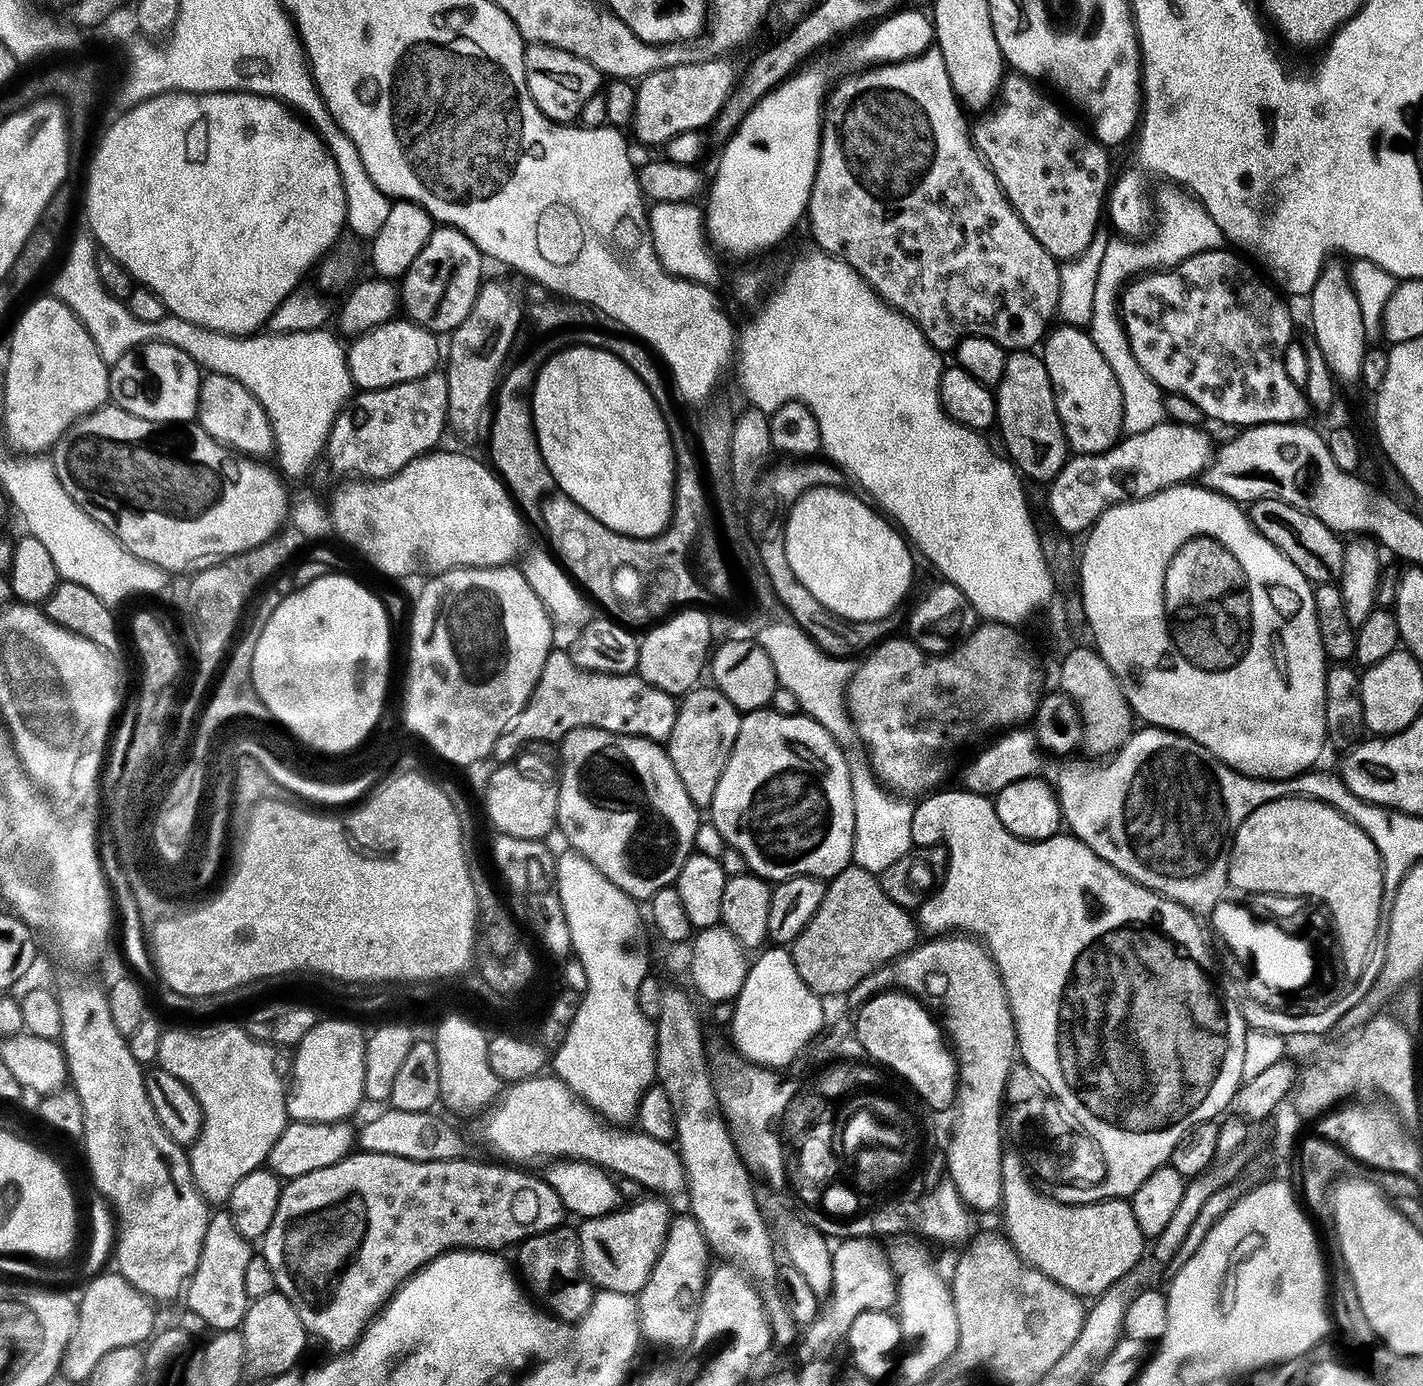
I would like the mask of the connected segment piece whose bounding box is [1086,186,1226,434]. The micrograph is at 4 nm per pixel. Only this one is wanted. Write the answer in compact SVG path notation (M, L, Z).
M1164 186L1160 193L1154 196L1154 230L1156 226L1156 236L1147 238L1112 238L1109 239L1106 250L1102 254L1102 266L1098 266L1098 282L1094 285L1094 314L1090 318L1087 326L1087 333L1092 337L1094 346L1102 350L1102 358L1110 362L1110 370L1114 370L1114 378L1118 378L1119 389L1122 390L1123 400L1123 426L1127 433L1141 433L1142 430L1152 429L1154 426L1163 423L1166 418L1166 400L1163 389L1138 366L1138 358L1134 358L1134 350L1130 350L1130 342L1124 333L1124 323L1120 321L1118 311L1118 301L1122 291L1122 286L1129 280L1149 272L1172 268L1176 264L1181 264L1186 258L1194 254L1203 252L1215 252L1225 247L1226 241L1222 230L1210 218L1210 214L1200 205L1199 200L1191 192L1179 186Z

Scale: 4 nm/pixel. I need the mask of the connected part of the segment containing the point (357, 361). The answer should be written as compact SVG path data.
M393 318L387 324L379 324L369 332L363 332L351 341L347 349L348 369L352 375L352 383L357 389L371 390L373 388L389 388L402 382L410 382L414 378L422 378L430 374L442 360L442 344L439 344L437 333L423 328L407 318Z

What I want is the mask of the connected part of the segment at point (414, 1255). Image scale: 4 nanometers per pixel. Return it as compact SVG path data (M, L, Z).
M361 1150L353 1151L351 1154L344 1157L343 1160L339 1160L336 1164L331 1164L326 1166L322 1170L314 1170L310 1174L302 1174L301 1176L291 1177L281 1187L280 1190L280 1201L278 1202L278 1210L274 1210L274 1222L270 1222L270 1230L266 1230L262 1241L262 1254L266 1258L266 1262L270 1262L270 1270L274 1270L274 1282L276 1283L276 1291L280 1292L286 1298L290 1298L290 1302L294 1305L294 1310L298 1310L298 1318L302 1318L302 1326L308 1332L309 1337L313 1341L316 1340L320 1344L325 1344L326 1347L332 1351L332 1354L343 1354L349 1349L356 1347L356 1341L359 1340L360 1336L368 1328L368 1323L373 1320L377 1314L379 1314L381 1308L388 1303L388 1300L395 1292L400 1289L400 1285L405 1284L413 1274L415 1274L418 1269L426 1267L434 1258L438 1258L442 1254L447 1252L454 1252L457 1250L475 1250L478 1252L496 1252L497 1250L504 1250L500 1248L511 1249L513 1246L519 1245L520 1241L530 1238L534 1234L542 1234L546 1230L554 1230L555 1228L561 1227L565 1223L564 1218L566 1218L566 1211L563 1206L562 1199L558 1196L558 1193L554 1188L547 1184L544 1180L543 1175L536 1174L536 1176L531 1176L528 1172L523 1172L523 1167L520 1166L509 1166L504 1162L496 1162L500 1164L487 1164L484 1160L470 1160L471 1158L463 1158L457 1160L448 1161L411 1161L410 1158L388 1156L386 1153L374 1153L366 1152Z

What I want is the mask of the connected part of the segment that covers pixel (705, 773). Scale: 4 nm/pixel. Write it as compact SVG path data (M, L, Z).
M697 686L691 692L684 693L679 701L674 728L670 730L666 741L666 751L674 770L678 770L678 778L682 778L682 786L686 786L686 794L697 806L708 806L712 803L712 795L718 786L718 778L728 761L728 753L732 751L732 743L738 738L741 711L733 706L730 698L722 694L714 686Z

